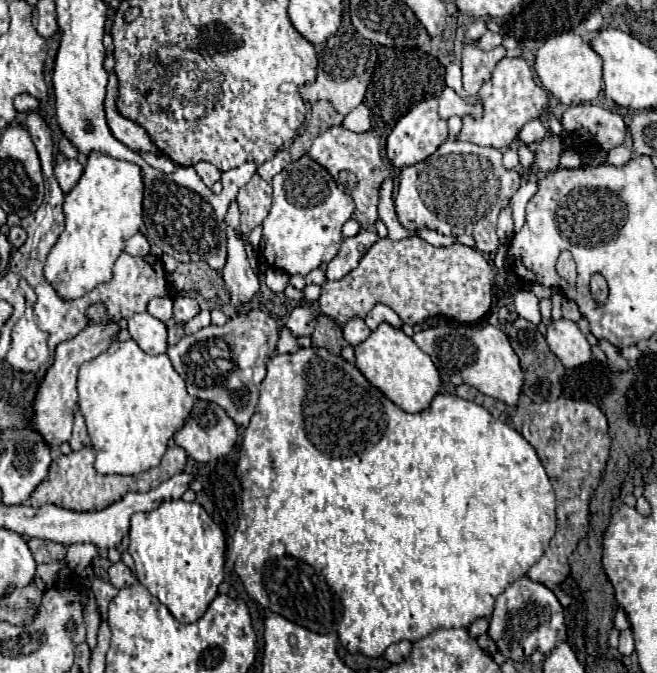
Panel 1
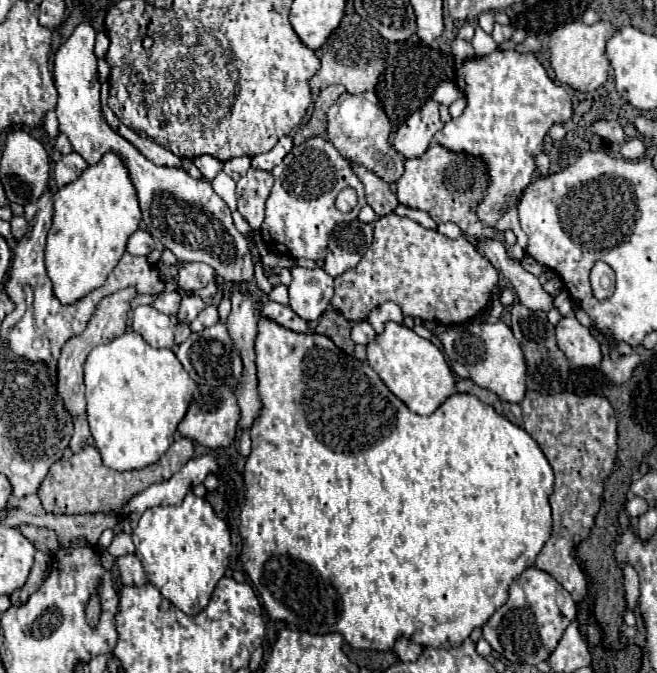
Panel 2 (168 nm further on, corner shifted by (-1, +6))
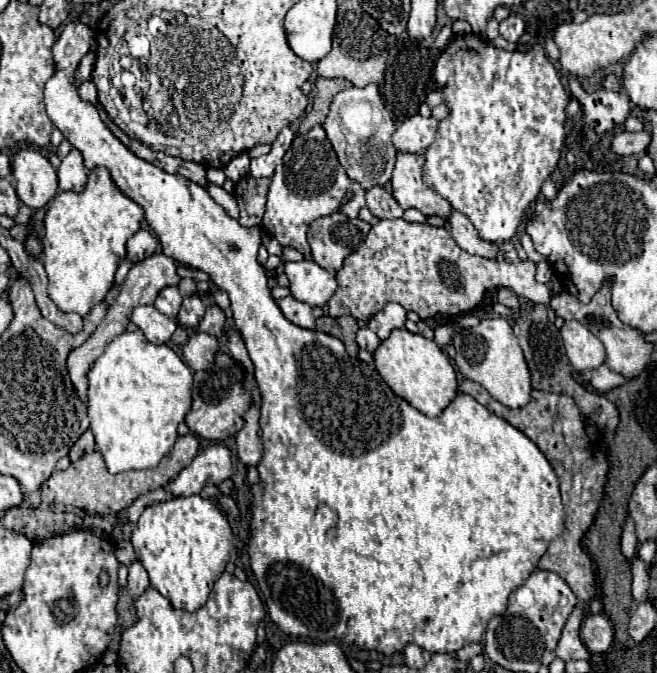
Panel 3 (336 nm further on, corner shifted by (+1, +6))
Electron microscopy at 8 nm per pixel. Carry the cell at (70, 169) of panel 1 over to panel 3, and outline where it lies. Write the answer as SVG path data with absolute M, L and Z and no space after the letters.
M71 150L69 156L61 160L57 169L58 192L81 192L87 184L87 170L83 166L83 156L79 150Z

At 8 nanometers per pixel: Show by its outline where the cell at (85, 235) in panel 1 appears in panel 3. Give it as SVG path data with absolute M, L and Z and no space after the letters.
M95 168L89 172L89 182L81 194L59 192L45 214L45 238L43 238L43 266L49 278L47 294L61 312L75 312L87 316L89 310L103 302L107 292L115 282L115 270L125 260L127 240L141 228L143 208L127 198L111 180L105 168Z

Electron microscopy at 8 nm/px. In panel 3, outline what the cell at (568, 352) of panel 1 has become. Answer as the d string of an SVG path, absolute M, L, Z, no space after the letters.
M575 320L565 322L561 336L567 358L577 372L595 370L605 362L605 346L583 324Z

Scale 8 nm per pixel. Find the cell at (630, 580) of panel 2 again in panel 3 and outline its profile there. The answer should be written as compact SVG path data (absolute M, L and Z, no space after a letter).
M627 518L625 526L623 526L623 536L621 536L621 552L627 560L633 558L637 550L637 536L635 536L635 524L631 518Z

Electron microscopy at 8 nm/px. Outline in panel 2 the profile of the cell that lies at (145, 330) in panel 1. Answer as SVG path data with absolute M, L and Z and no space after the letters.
M139 306L133 310L133 330L153 348L173 348L173 328L171 318L153 306Z

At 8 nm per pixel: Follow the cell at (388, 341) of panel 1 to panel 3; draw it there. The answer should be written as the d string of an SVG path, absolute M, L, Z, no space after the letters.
M393 330L391 336L379 344L373 356L377 372L387 382L387 386L429 418L439 416L457 396L457 372L453 364L433 340L427 340L421 334L411 334L409 330Z

